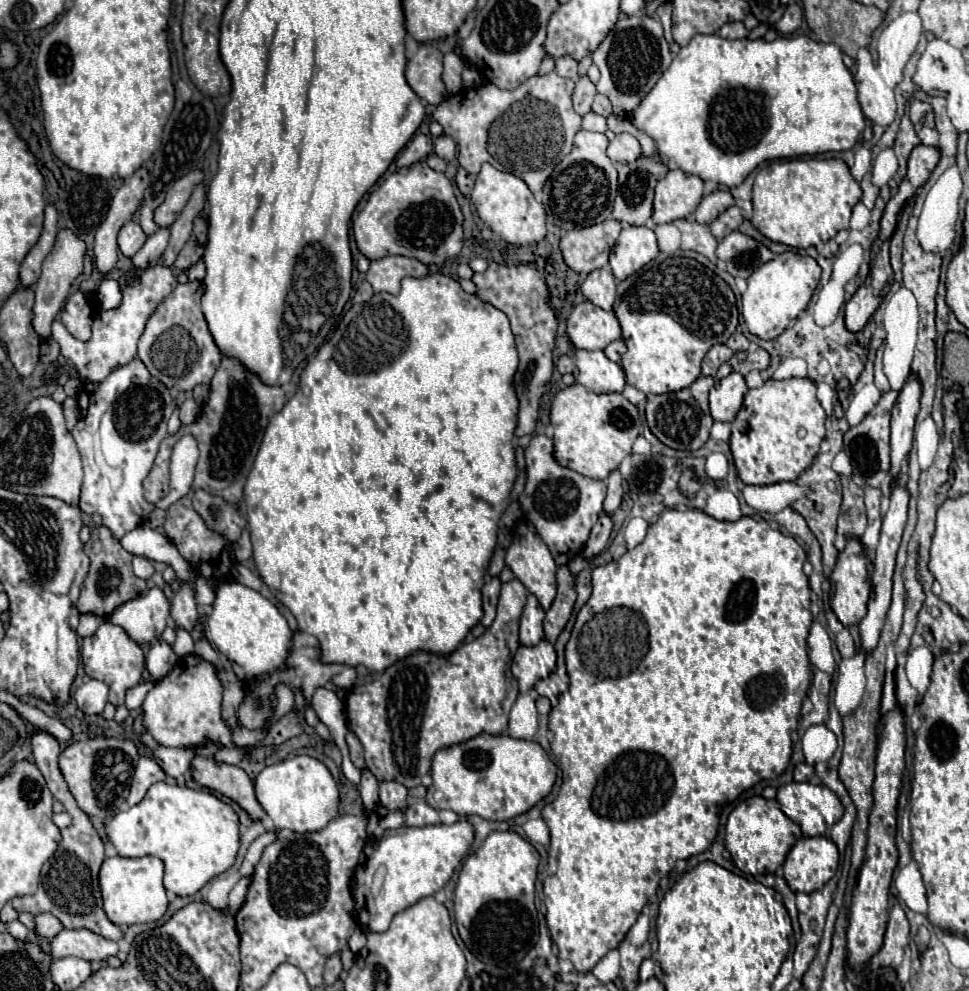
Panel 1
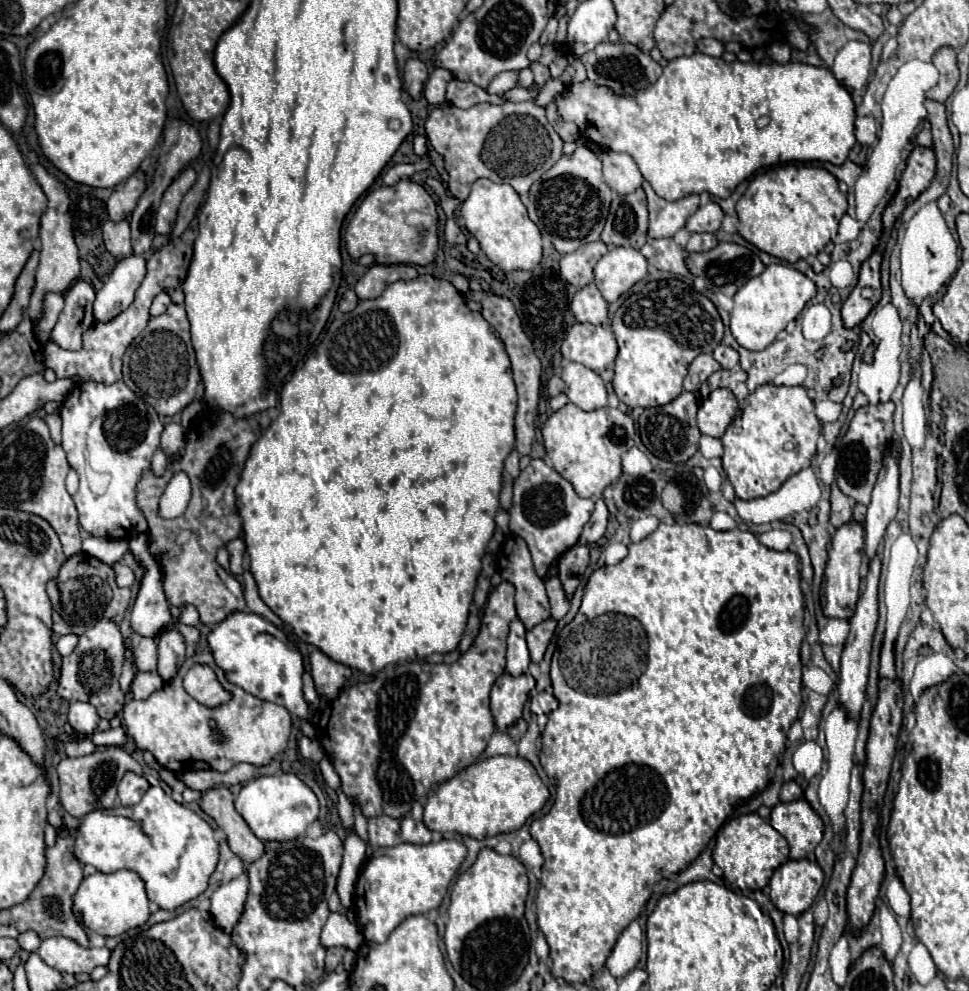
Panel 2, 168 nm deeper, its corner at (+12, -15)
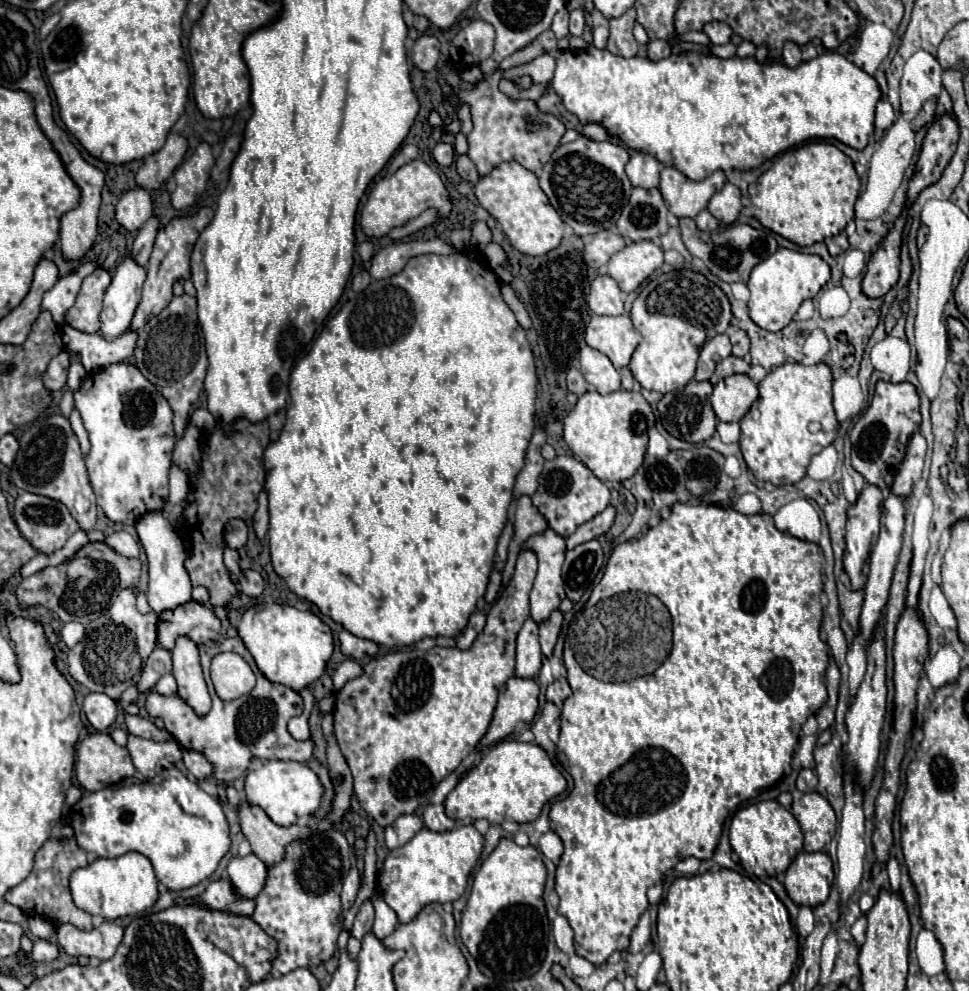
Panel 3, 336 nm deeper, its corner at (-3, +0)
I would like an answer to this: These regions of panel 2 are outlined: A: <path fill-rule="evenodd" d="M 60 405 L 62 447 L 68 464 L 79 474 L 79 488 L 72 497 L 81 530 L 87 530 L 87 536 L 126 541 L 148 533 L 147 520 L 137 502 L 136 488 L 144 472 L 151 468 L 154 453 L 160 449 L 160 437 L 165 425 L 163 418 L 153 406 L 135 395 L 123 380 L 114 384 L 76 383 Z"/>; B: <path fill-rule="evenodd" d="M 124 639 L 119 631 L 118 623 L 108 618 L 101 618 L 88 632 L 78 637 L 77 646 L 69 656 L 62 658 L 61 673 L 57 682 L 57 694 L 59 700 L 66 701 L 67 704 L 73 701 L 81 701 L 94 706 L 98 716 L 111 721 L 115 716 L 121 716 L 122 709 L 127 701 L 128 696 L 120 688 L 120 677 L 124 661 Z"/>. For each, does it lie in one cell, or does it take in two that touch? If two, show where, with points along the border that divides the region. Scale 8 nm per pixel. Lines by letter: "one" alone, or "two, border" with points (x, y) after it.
A: one
B: one

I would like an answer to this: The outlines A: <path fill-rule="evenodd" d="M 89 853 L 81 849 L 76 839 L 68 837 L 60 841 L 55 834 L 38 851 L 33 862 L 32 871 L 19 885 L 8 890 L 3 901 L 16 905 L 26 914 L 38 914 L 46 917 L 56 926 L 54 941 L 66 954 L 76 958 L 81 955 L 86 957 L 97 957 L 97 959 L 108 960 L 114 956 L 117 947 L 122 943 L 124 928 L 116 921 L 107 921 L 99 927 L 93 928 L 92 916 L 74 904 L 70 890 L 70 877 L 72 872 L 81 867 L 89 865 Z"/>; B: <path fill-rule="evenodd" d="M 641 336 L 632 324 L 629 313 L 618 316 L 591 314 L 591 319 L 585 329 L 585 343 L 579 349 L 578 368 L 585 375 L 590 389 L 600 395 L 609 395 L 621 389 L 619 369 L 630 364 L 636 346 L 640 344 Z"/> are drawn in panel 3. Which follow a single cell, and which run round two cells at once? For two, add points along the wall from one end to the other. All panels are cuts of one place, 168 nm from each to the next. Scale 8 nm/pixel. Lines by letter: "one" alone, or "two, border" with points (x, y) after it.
A: two, border (56, 927), (64, 922), (69, 922), (84, 930), (93, 928)
B: two, border (587, 344), (599, 350), (618, 370)

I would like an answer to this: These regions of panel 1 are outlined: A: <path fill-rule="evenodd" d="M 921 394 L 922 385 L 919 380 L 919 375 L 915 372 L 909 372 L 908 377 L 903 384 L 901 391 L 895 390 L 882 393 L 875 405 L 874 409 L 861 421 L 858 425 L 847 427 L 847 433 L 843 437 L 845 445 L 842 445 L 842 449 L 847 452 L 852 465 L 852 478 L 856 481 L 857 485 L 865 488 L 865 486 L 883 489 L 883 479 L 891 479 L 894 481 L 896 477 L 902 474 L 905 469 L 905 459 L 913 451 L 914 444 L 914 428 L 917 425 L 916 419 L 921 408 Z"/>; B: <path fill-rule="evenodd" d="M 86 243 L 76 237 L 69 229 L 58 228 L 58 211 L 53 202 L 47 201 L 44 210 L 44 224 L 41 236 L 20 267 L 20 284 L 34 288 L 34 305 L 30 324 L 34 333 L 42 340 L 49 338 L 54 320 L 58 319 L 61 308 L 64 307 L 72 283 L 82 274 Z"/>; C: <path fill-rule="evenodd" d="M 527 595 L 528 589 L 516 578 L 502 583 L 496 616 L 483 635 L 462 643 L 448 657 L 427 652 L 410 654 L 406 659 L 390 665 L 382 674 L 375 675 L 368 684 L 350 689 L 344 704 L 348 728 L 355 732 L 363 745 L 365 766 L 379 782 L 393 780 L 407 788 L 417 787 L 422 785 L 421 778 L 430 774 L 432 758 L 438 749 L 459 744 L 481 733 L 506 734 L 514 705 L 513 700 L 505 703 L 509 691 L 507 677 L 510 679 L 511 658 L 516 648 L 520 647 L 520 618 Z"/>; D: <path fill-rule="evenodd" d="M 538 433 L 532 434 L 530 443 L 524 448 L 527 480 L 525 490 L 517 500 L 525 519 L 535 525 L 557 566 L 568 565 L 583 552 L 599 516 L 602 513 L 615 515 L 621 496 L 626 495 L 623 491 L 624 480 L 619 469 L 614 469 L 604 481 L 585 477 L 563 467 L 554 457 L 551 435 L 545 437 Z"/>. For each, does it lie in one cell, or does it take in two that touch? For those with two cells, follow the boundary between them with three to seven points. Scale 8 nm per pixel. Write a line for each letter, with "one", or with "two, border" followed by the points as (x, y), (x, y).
A: two, border (899, 392), (894, 400), (889, 417), (889, 476)
B: two, border (59, 229), (52, 248), (42, 260), (41, 270), (34, 283), (34, 287)
C: one
D: two, border (605, 481), (607, 488), (602, 503), (604, 512)

